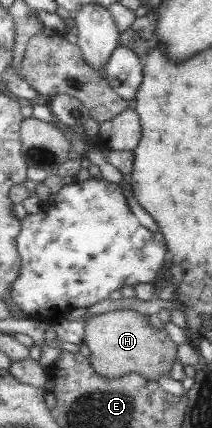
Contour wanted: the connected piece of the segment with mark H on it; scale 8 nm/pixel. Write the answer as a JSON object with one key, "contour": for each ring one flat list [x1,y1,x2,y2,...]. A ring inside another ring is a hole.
{"contour":[[131,309,106,311,89,317,83,327,82,342,90,352,87,360,90,368,104,378,134,373,156,382,160,376,168,375,176,359,177,345,163,328,150,328,148,315]]}

